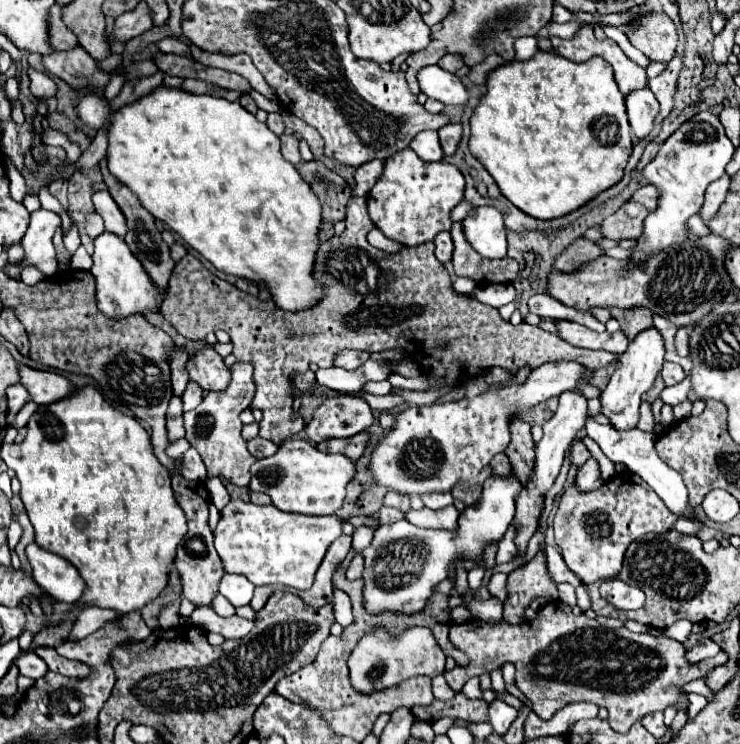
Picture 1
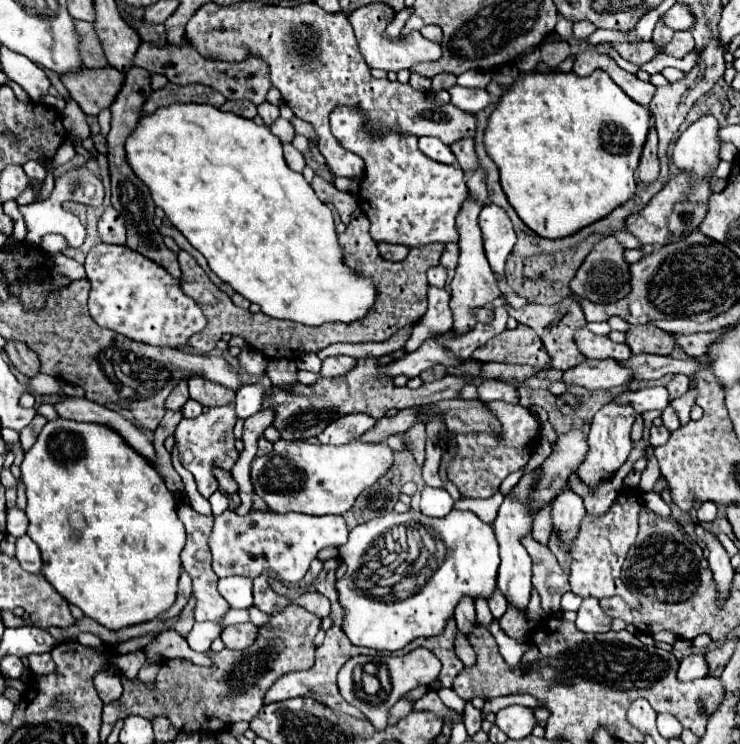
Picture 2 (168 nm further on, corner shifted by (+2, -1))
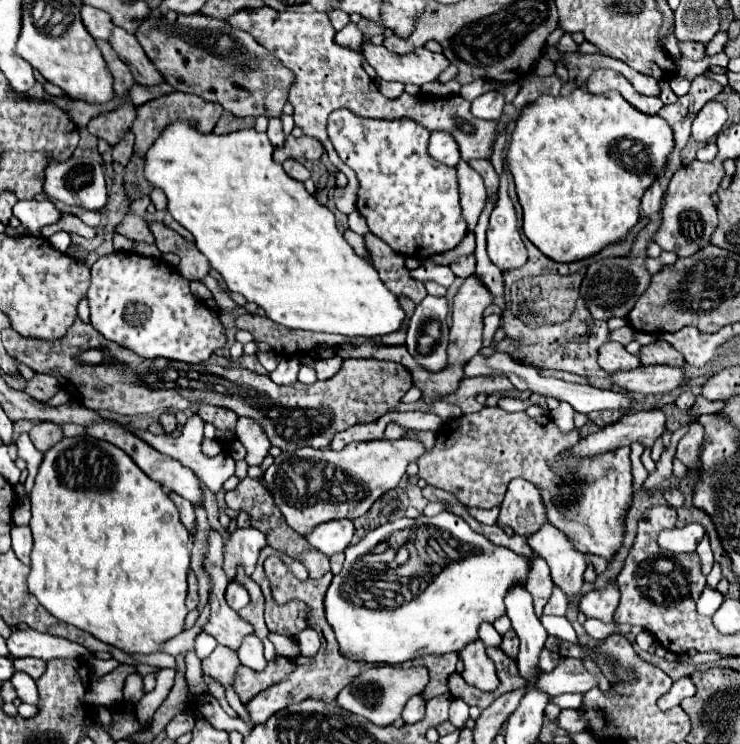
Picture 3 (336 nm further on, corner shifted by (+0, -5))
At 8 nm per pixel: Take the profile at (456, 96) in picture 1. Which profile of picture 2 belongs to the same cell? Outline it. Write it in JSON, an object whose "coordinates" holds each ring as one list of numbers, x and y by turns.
{"coordinates":[[455,84,449,88,449,94,451,94,451,104,461,108,463,112,475,114,475,112,483,110,487,104,491,104,487,90,479,90,479,88,463,88,463,86]]}

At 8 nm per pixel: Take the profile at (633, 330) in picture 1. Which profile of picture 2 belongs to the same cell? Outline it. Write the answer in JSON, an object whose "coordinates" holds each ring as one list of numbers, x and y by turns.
{"coordinates":[[643,324,643,326,631,326,627,332,627,346,633,354,669,354,673,350,673,340,669,340,669,334,657,328,655,324]]}

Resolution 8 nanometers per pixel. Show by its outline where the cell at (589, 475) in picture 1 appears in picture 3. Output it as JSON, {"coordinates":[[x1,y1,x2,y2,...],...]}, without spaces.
{"coordinates":[[549,522,539,528,539,532,527,538,529,548,539,554,551,568,551,578,557,588,563,590,567,600,579,596,583,590,583,572,585,572,585,554,573,552,569,540,557,532]]}

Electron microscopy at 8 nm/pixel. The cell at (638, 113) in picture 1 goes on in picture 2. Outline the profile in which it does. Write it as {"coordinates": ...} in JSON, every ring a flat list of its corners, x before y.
{"coordinates":[[655,126,649,128,643,152,641,152,641,160,639,160,639,180,643,182,653,182,659,174,659,162,657,162,657,130]]}

